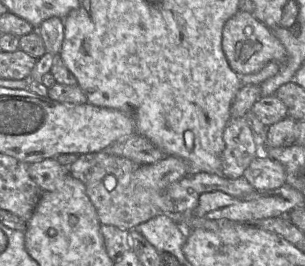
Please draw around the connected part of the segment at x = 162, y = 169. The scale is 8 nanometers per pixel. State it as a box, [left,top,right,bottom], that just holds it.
[86,156,188,230]

